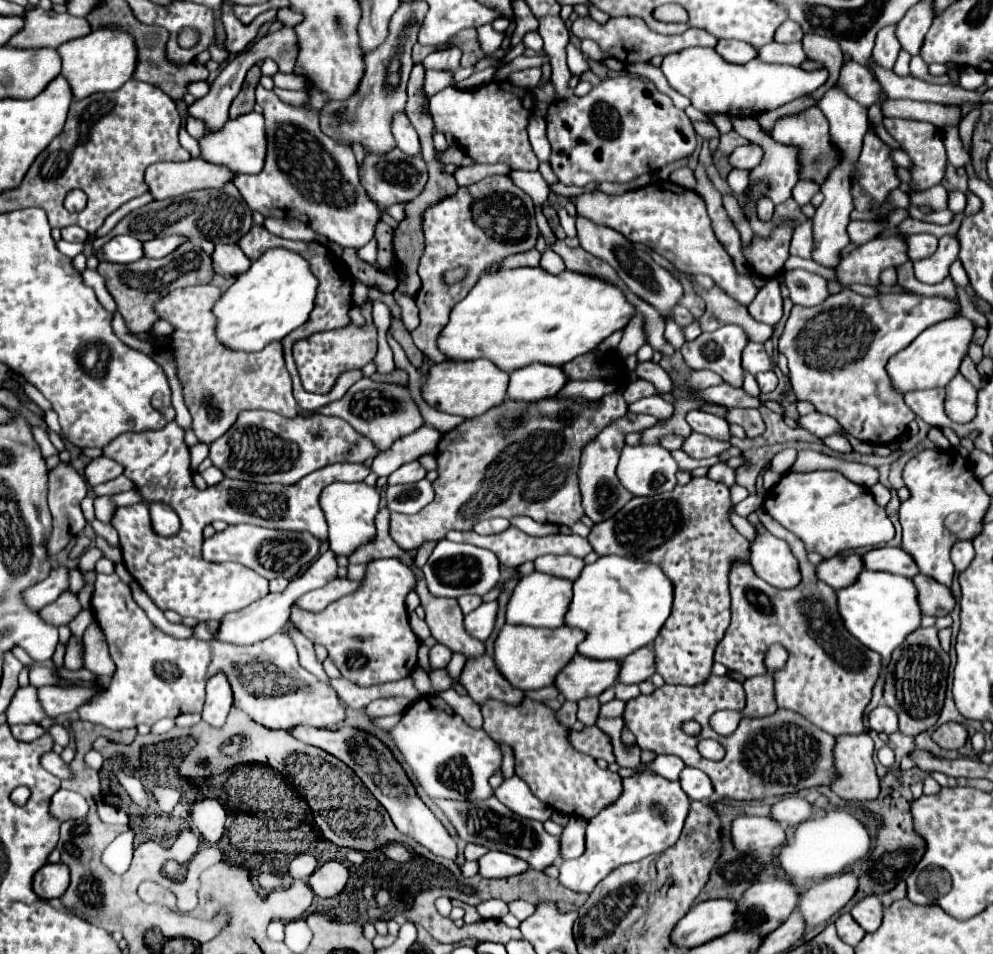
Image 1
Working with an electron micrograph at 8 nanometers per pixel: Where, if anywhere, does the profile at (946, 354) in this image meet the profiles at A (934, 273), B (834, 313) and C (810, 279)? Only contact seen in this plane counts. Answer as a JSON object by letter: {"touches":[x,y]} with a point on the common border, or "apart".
{"A":"apart","B":{"touches":[904,348]},"C":"apart"}

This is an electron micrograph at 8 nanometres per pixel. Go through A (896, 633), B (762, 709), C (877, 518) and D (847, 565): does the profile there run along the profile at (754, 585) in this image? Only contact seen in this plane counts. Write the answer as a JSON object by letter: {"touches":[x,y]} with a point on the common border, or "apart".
{"A":{"touches":[862,645]},"B":{"touches":[773,691]},"C":{"touches":[785,528]},"D":{"touches":[823,581]}}

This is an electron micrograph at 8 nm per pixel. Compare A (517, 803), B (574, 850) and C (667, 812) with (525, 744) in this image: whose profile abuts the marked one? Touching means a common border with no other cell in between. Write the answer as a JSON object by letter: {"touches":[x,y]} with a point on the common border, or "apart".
{"A":{"touches":[532,792]},"B":{"touches":[579,816]},"C":{"touches":[612,802]}}

